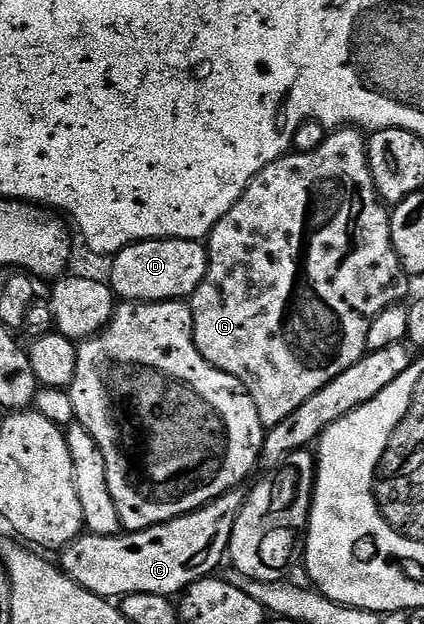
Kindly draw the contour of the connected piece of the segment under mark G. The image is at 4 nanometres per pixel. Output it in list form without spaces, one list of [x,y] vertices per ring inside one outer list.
[[[335,129],[323,140],[323,144],[313,153],[288,153],[275,163],[271,163],[245,189],[243,196],[217,221],[215,228],[205,240],[207,249],[207,272],[192,293],[189,306],[193,317],[193,337],[201,357],[209,361],[217,369],[237,377],[241,385],[253,397],[253,405],[257,405],[257,417],[261,417],[261,425],[270,429],[281,425],[289,413],[301,409],[317,389],[325,389],[337,373],[345,373],[349,365],[353,365],[362,355],[366,355],[369,329],[373,321],[385,309],[396,306],[407,295],[408,276],[399,263],[397,253],[391,240],[391,217],[388,208],[379,198],[373,185],[373,177],[367,160],[367,139],[359,129]]]

